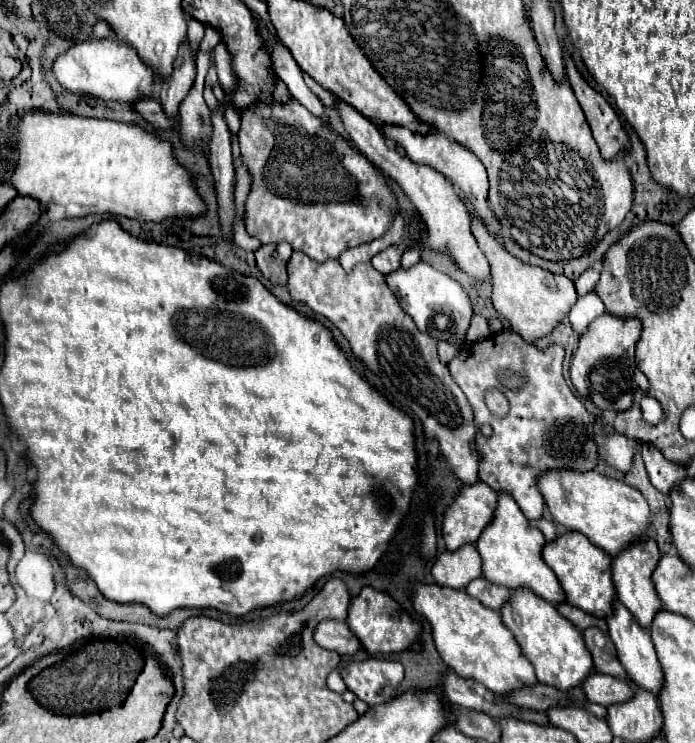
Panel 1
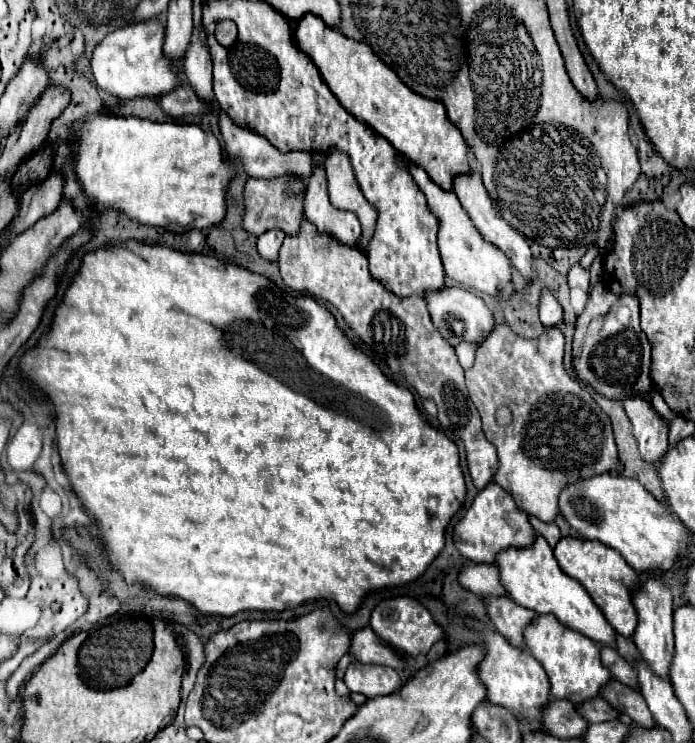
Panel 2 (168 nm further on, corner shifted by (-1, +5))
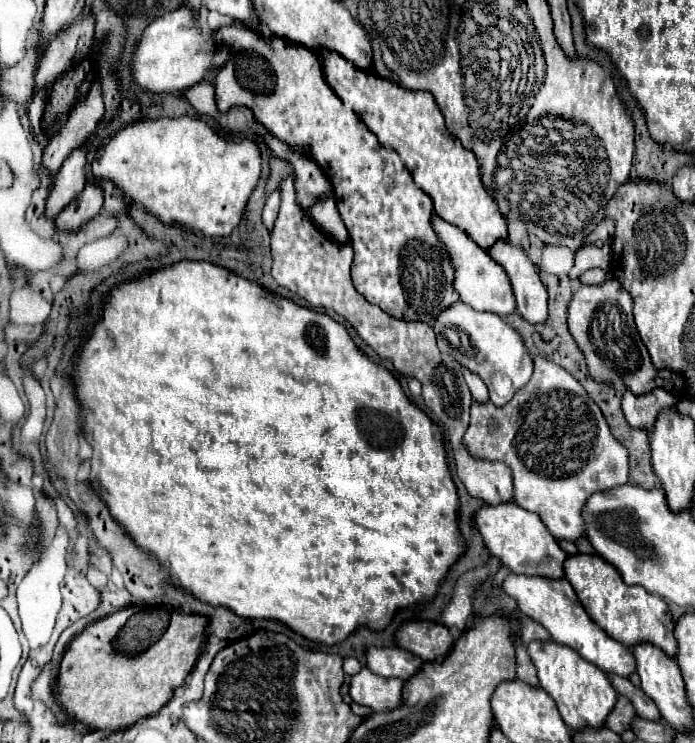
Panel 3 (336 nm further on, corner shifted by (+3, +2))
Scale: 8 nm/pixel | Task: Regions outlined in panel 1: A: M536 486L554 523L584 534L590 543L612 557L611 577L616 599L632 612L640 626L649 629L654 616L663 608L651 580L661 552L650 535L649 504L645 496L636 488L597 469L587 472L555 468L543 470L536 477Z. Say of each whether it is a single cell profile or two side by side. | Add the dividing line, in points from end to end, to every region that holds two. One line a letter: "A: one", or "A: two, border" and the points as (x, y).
A: two, border (649, 534), (630, 540), (612, 557)

